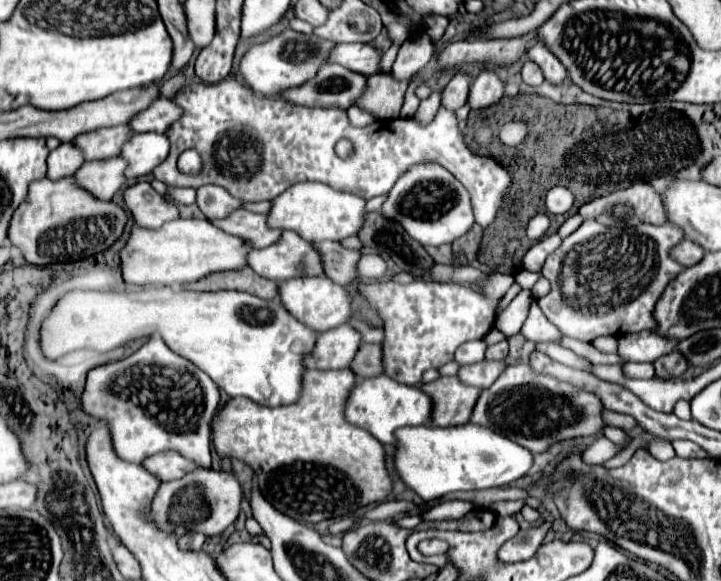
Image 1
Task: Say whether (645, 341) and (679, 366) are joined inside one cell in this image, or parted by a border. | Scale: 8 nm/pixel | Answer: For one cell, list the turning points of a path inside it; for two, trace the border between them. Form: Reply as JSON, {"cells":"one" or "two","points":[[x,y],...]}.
{"cells":"two","points":[[654,363],[655,360],[657,360],[657,358],[665,356],[665,354],[670,354],[671,352],[674,352],[676,349]]}

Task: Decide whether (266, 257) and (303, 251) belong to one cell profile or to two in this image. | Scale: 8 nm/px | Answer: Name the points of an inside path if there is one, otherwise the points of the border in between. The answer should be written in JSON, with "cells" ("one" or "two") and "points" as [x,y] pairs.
{"cells":"one","points":[[285,263]]}

